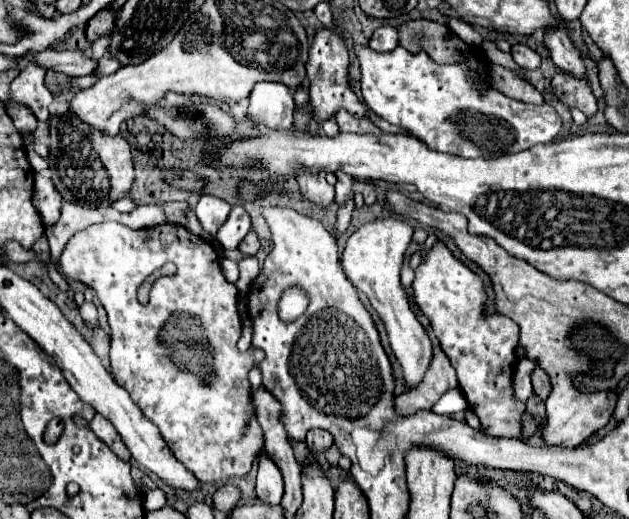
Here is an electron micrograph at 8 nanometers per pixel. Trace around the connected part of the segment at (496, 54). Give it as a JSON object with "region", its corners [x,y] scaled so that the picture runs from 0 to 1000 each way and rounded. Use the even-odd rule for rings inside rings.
{"region":[[[769,77],[766,92],[769,92],[769,100],[773,100],[773,108],[776,108],[776,116],[779,116],[782,123],[792,123],[792,127],[801,127],[801,131],[808,131],[808,135],[817,135],[830,154],[839,154],[836,143],[833,143],[833,135],[817,123],[817,116],[814,116],[814,108],[811,108],[808,100],[795,100],[795,96],[792,96],[782,81],[776,81],[776,77]]]}

